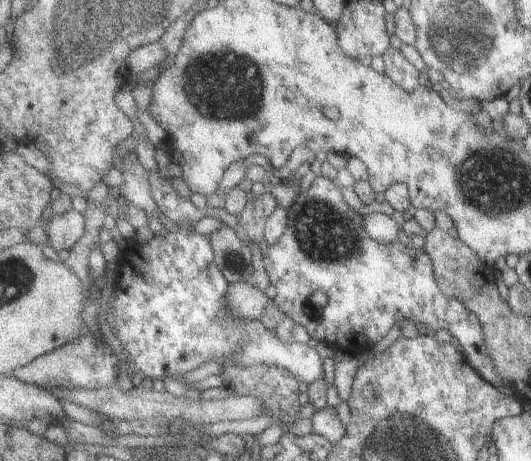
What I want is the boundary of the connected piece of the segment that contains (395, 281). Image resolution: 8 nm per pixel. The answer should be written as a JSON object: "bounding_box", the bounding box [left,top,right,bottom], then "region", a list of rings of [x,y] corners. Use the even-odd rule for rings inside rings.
{"bounding_box":[262,177,508,387],"region":[[[316,177],[307,191],[301,190],[290,208],[290,222],[285,235],[282,235],[275,245],[267,245],[262,255],[270,283],[277,290],[273,299],[274,305],[286,313],[293,322],[305,328],[311,339],[324,342],[330,348],[355,352],[357,356],[368,351],[371,345],[380,343],[396,323],[404,319],[420,322],[430,331],[447,329],[455,343],[465,350],[469,365],[497,387],[508,387],[506,379],[496,371],[486,347],[484,347],[484,331],[480,319],[464,305],[464,301],[450,299],[438,289],[437,279],[430,255],[421,249],[402,245],[397,241],[381,243],[366,233],[363,216],[352,209],[342,197],[341,186],[328,177]],[[316,291],[324,292],[327,296],[325,307],[316,309],[310,303],[310,297]]]}

